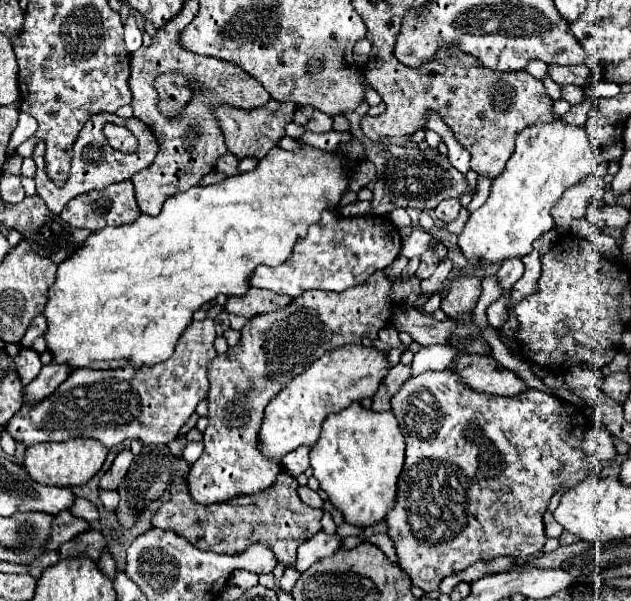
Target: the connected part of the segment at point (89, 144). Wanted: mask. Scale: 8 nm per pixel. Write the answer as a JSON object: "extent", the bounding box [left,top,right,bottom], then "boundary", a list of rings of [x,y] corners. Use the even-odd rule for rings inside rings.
{"extent":[31,113,159,213],"boundary":[[[99,113],[99,117],[93,117],[93,119],[89,119],[89,123],[85,123],[85,127],[81,129],[81,133],[79,133],[79,137],[77,137],[77,141],[75,141],[75,145],[73,145],[71,175],[69,175],[69,181],[65,183],[65,187],[53,185],[53,181],[49,181],[49,179],[45,177],[45,171],[41,173],[41,165],[45,165],[45,159],[43,159],[43,155],[45,155],[45,143],[39,141],[39,143],[35,145],[31,157],[33,157],[35,165],[37,165],[37,171],[35,171],[37,195],[45,201],[45,205],[47,205],[49,211],[61,213],[61,209],[69,203],[69,199],[73,199],[73,197],[77,197],[77,195],[81,195],[81,193],[89,193],[89,191],[93,191],[93,189],[103,189],[103,187],[107,187],[107,185],[111,185],[111,183],[119,183],[119,181],[131,179],[137,171],[141,171],[141,169],[145,169],[145,167],[151,165],[151,161],[155,159],[157,151],[159,151],[157,139],[153,137],[151,129],[149,129],[143,121],[139,121],[139,119],[135,119],[135,117],[131,117],[131,119],[121,119],[121,117],[111,115],[111,113]],[[107,123],[123,125],[123,127],[127,127],[127,129],[137,137],[137,149],[135,149],[135,153],[127,155],[127,153],[121,153],[121,151],[115,151],[115,149],[109,147],[107,139],[105,139],[105,135],[103,135],[103,127],[105,127]]]}

